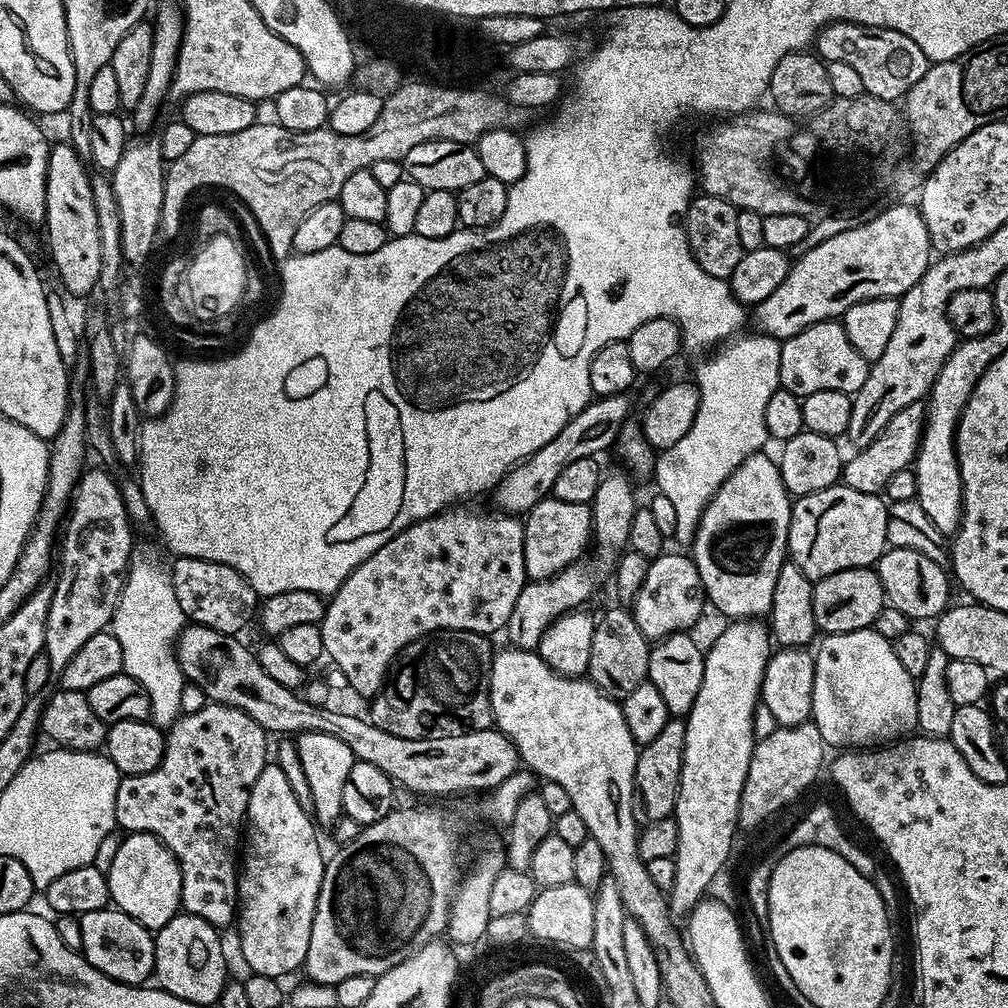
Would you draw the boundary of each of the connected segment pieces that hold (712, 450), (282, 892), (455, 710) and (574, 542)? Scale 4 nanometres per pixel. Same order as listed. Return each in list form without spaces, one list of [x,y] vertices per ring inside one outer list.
[[[755,334],[756,336],[740,336],[733,342],[729,348],[724,348],[721,352],[713,354],[709,360],[704,360],[696,368],[696,377],[694,377],[694,383],[698,391],[700,392],[700,401],[698,402],[698,414],[694,418],[694,426],[690,426],[690,430],[686,430],[686,434],[673,448],[663,449],[659,453],[658,463],[654,469],[654,481],[658,487],[659,495],[670,498],[670,502],[674,505],[674,515],[676,523],[676,534],[674,537],[675,543],[684,544],[684,546],[691,545],[692,540],[696,537],[696,526],[700,521],[704,508],[709,501],[712,500],[714,493],[722,486],[722,482],[730,474],[734,474],[734,470],[738,466],[742,466],[742,462],[746,458],[750,458],[756,452],[761,451],[765,447],[764,443],[769,443],[770,437],[766,430],[766,418],[764,417],[764,411],[766,410],[766,402],[770,402],[770,398],[780,388],[780,346],[781,341],[777,340],[774,336],[765,336],[763,334]]]
[[[275,762],[265,764],[250,794],[246,847],[238,872],[238,925],[240,952],[257,976],[284,978],[287,972],[295,968],[297,971],[310,946],[310,926],[314,922],[326,856],[320,853],[317,825],[309,809],[300,805],[300,799],[290,790],[286,774]]]
[[[454,626],[429,632],[413,644],[408,644],[396,657],[384,687],[376,693],[370,721],[376,727],[406,739],[451,738],[464,732],[480,731],[493,727],[492,703],[490,702],[490,674],[494,647],[482,632],[458,630]]]
[[[555,498],[540,500],[523,517],[524,565],[528,576],[544,580],[562,571],[585,555],[592,538],[592,510],[589,505],[562,502]]]

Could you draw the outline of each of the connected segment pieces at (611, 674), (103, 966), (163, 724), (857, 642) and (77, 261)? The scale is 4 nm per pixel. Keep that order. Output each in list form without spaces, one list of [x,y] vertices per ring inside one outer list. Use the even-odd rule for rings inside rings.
[[[608,608],[596,620],[587,675],[609,696],[623,698],[645,683],[651,653],[649,637],[638,626],[635,615],[629,609],[627,612],[624,608]]]
[[[115,906],[99,908],[79,917],[82,944],[79,951],[102,974],[123,984],[143,985],[156,970],[156,942],[153,933],[143,928],[130,914]]]
[[[133,555],[116,611],[110,621],[110,631],[122,646],[123,675],[133,678],[150,694],[151,723],[161,729],[171,729],[181,715],[180,703],[184,700],[186,681],[180,668],[177,644],[186,627],[186,617],[174,594],[172,573],[156,556]]]
[[[875,627],[859,628],[853,632],[834,632],[823,637],[820,649],[815,649],[814,682],[812,683],[811,723],[822,734],[824,744],[833,744],[836,750],[847,746],[852,750],[864,750],[869,746],[884,746],[907,737],[917,727],[917,685],[914,678],[898,662],[891,639],[887,640]]]
[[[53,143],[49,147],[43,227],[48,228],[48,252],[52,255],[52,264],[69,297],[95,293],[102,270],[102,241],[98,238],[98,214],[94,210],[92,176],[88,168],[71,144]]]

